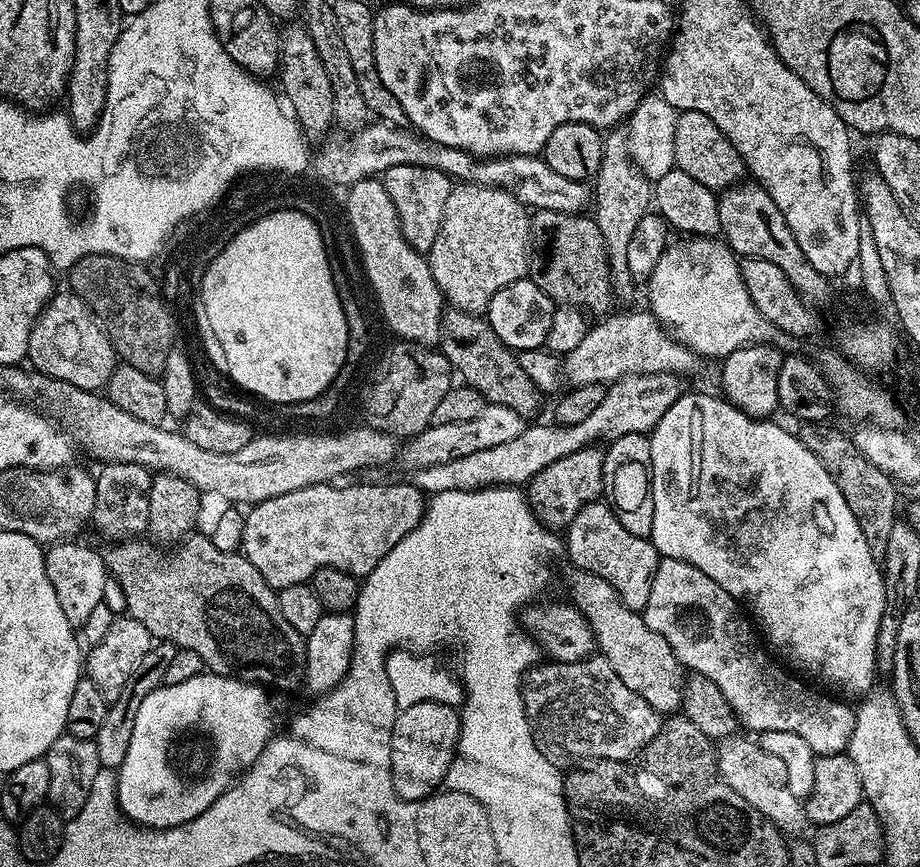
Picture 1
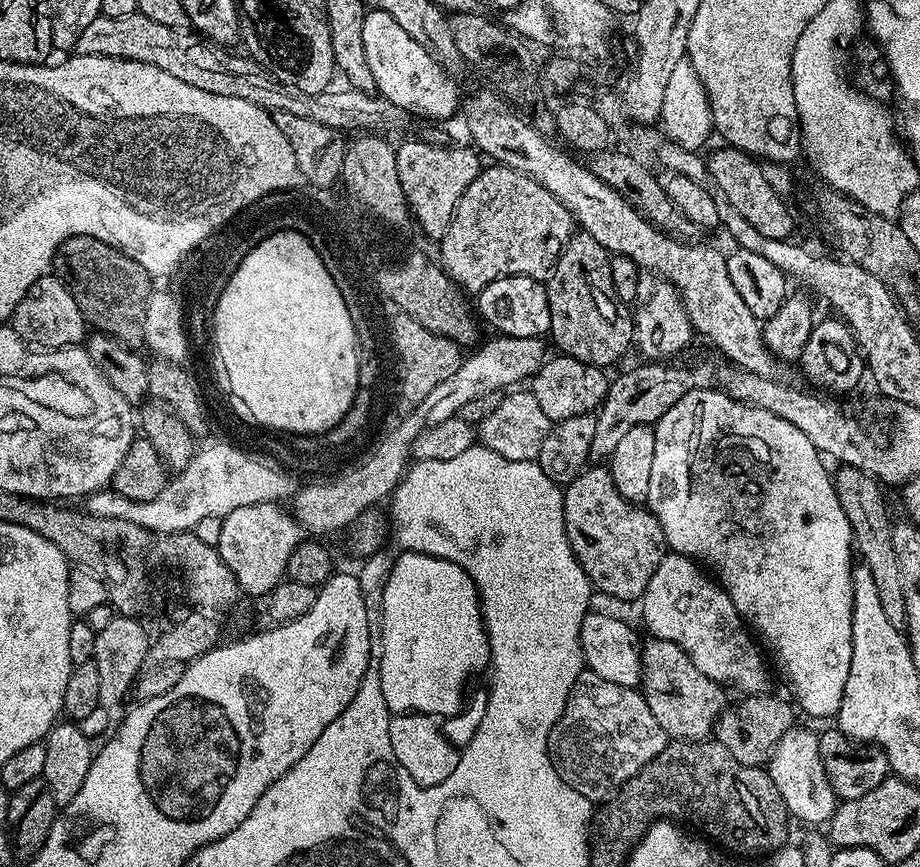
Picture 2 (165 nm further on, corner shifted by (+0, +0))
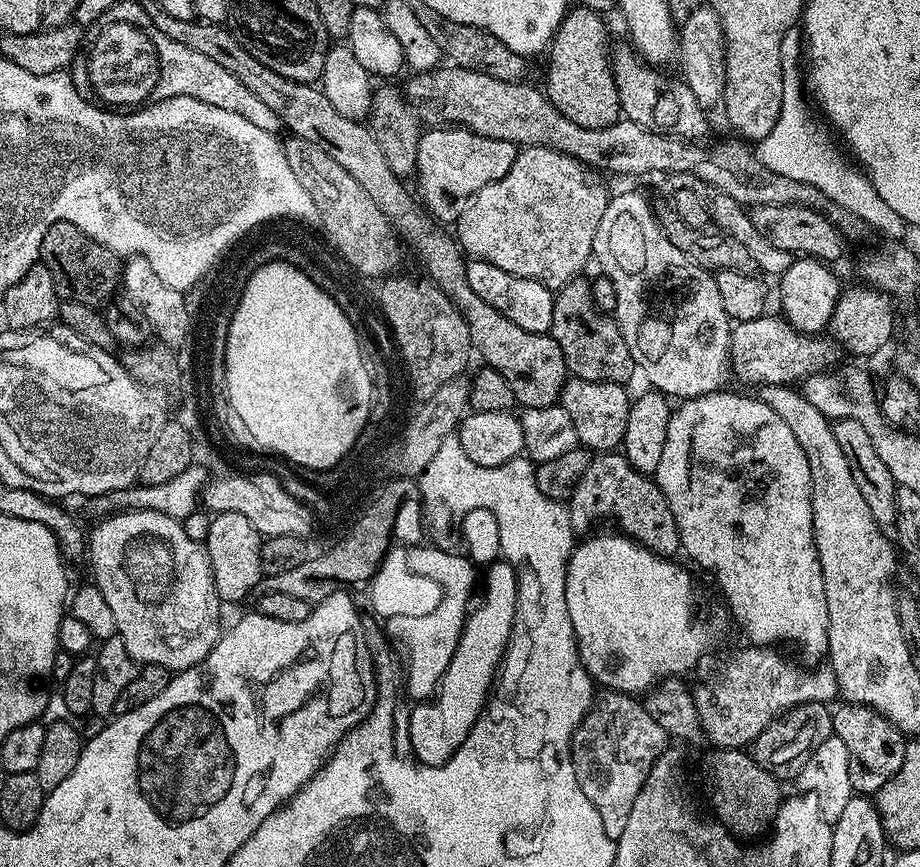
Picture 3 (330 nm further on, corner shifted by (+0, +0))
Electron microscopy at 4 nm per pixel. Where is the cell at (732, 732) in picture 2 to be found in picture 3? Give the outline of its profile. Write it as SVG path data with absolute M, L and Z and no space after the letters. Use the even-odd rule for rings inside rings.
M800 704L797 708L783 713L779 720L766 726L766 730L762 730L762 734L758 734L756 741L750 745L750 754L758 762L758 766L762 766L762 770L775 776L777 780L795 781L802 766L806 766L810 754L831 736L833 736L832 712L829 705Z

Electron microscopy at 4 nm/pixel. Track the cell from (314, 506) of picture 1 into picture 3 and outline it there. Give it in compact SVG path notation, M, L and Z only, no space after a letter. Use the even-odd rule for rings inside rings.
M218 512L211 517L206 547L214 574L214 590L225 605L236 604L255 593L256 585L264 576L260 557L261 543L260 532L254 530L254 526L250 526L250 521L242 514Z

